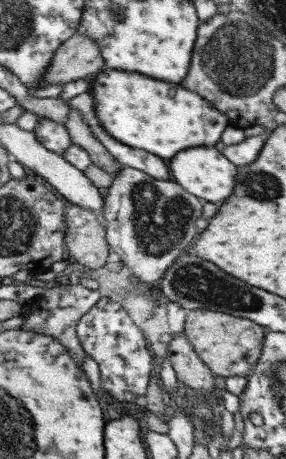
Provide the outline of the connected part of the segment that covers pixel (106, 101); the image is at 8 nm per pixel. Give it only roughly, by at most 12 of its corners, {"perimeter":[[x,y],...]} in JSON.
{"perimeter":[[101,70],[113,138],[159,158],[213,146],[228,118],[199,94]]}

